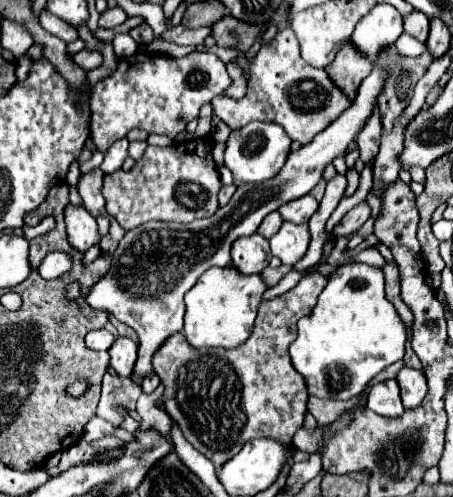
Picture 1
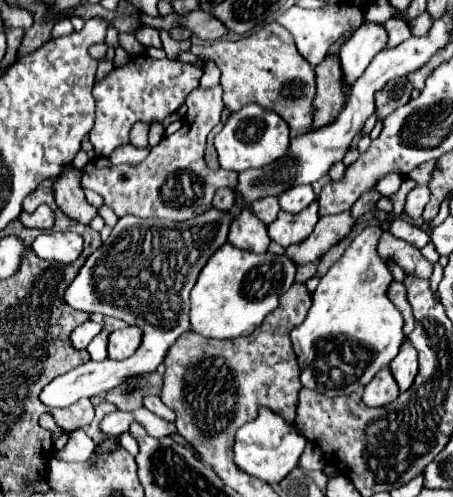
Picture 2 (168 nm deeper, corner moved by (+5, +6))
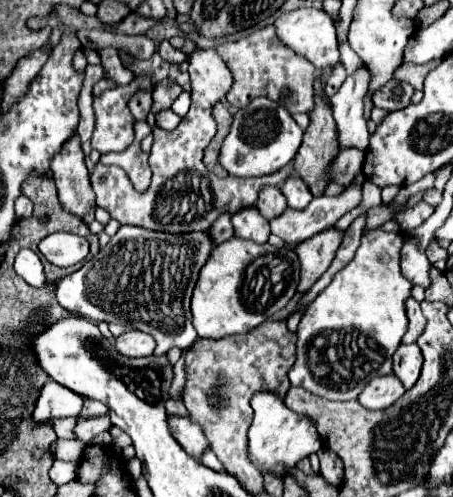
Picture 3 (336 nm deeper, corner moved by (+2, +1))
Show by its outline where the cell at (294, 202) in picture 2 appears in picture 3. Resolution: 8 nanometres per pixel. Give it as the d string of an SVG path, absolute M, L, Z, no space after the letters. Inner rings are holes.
M289 176L285 180L285 184L281 186L281 192L287 198L287 204L297 210L305 208L313 200L313 196L309 194L309 188L305 186L305 182L299 176Z

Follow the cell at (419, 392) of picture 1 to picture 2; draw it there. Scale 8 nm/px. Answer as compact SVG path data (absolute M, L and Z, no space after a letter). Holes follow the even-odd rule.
M408 341L402 345L400 353L390 361L390 371L400 391L406 391L414 383L414 377L418 375L418 353Z

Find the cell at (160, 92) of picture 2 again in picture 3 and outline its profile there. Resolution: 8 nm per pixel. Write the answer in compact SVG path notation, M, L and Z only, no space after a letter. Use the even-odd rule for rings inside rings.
M137 76L131 84L117 86L113 90L103 92L99 98L95 98L93 108L95 108L95 116L97 116L97 126L91 136L91 146L95 150L99 150L101 154L121 152L133 140L135 118L131 116L131 112L127 108L127 100L139 88L153 90L151 78Z

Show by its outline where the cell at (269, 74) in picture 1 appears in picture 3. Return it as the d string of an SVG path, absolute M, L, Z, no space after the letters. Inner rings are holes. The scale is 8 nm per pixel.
M267 25L260 29L247 28L246 34L238 40L225 42L217 46L217 54L223 58L227 68L233 74L231 90L227 92L229 104L237 108L245 108L253 98L267 96L273 98L273 102L287 104L287 110L291 114L297 112L311 112L315 106L315 68L313 64L305 62L305 58L297 58L293 50L287 46L281 46L277 42L274 25Z

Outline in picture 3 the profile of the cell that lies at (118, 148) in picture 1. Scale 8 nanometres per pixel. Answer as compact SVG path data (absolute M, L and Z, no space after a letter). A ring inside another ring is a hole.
M135 122L133 126L135 138L123 152L107 152L101 156L101 164L117 164L123 166L133 188L137 192L145 192L151 184L151 170L147 164L147 154L141 150L141 140L151 134L151 128L147 122Z

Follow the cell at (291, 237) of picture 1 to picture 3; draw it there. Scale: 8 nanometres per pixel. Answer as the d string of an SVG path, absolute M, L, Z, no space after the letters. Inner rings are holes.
M349 184L339 196L317 196L303 210L287 208L271 220L271 232L287 244L297 244L331 228L343 214L361 204L363 184Z

